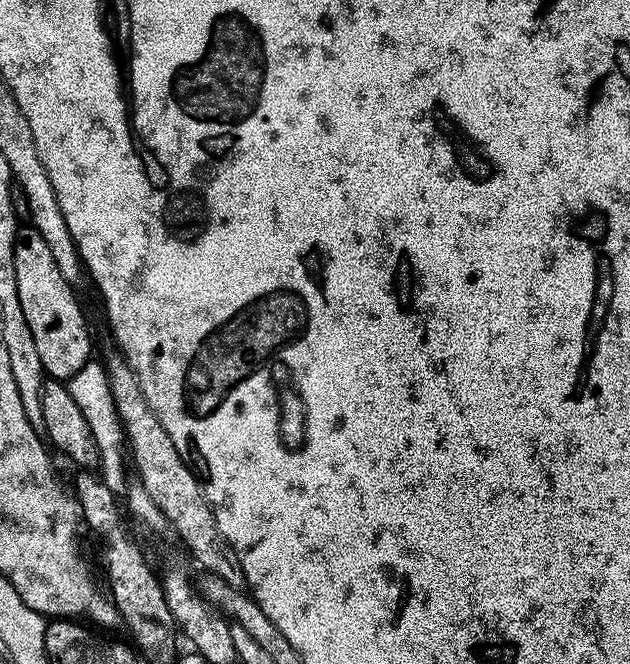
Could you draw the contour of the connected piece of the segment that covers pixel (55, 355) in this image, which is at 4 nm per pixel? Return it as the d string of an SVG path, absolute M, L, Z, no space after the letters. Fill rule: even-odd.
M17 227L14 270L18 274L18 299L22 301L22 314L26 314L30 334L34 334L34 343L42 358L45 373L51 379L67 382L93 359L92 336L88 333L88 320L72 293L75 292L73 285L62 278L50 254L50 246L46 246L42 234L38 234L34 227Z

